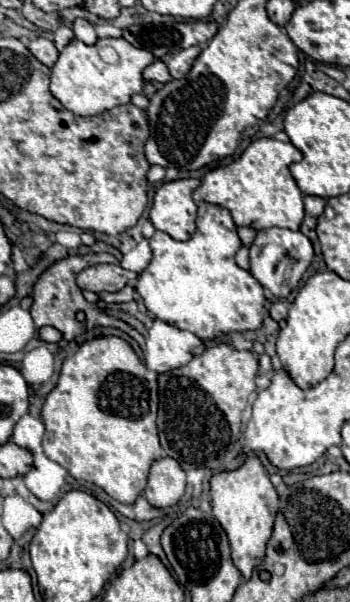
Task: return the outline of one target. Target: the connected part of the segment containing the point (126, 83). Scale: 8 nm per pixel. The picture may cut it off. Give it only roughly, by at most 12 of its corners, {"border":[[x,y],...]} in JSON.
{"border":[[124,38],[72,40],[50,92],[78,116],[128,104],[154,58]]}

